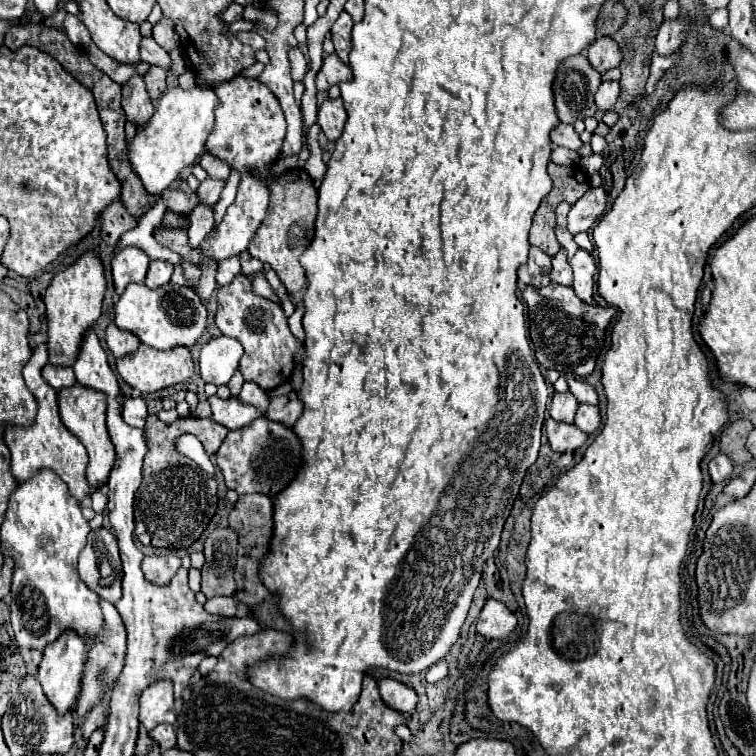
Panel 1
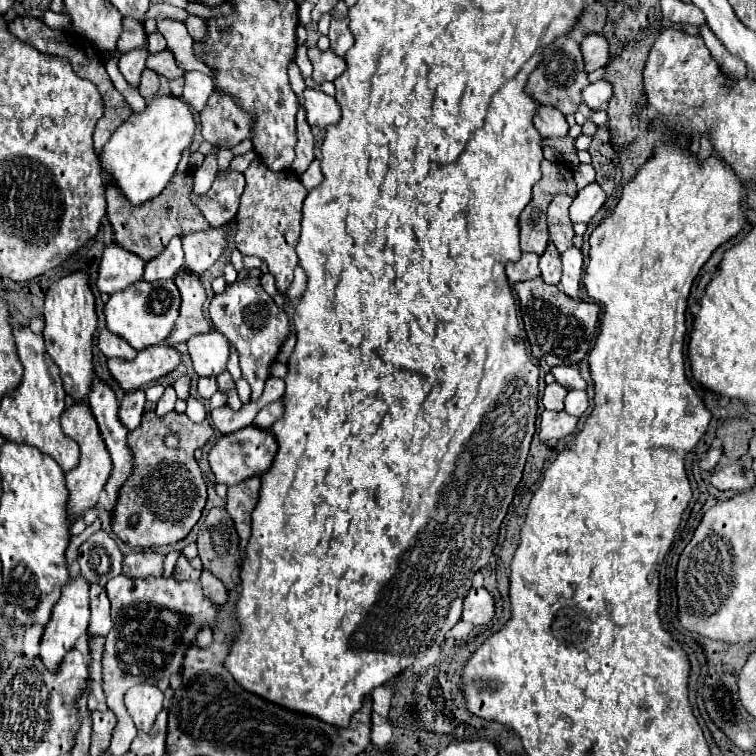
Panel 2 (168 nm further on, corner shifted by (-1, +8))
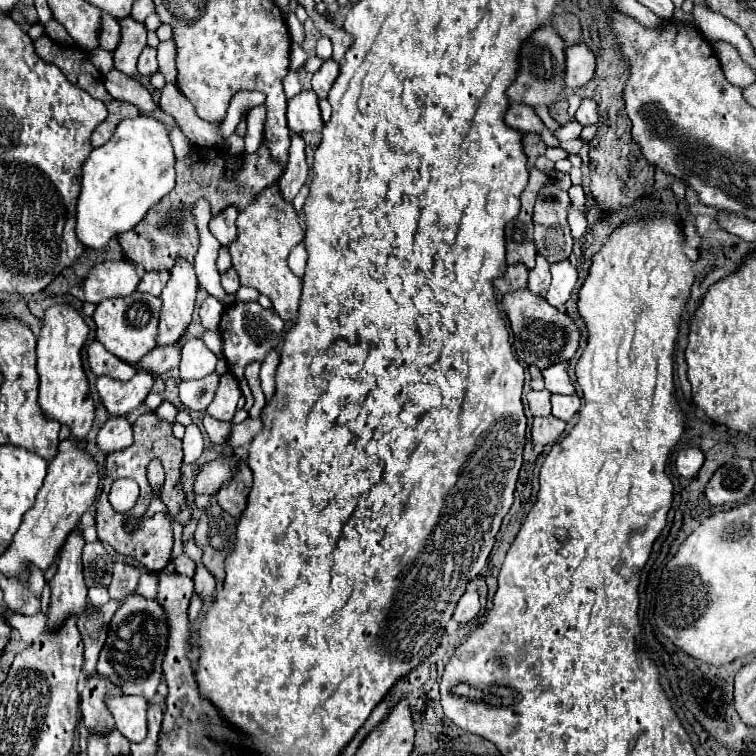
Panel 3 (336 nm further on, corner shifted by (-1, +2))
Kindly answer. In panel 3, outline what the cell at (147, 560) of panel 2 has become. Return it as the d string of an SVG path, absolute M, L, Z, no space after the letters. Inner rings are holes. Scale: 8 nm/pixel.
M115 563L113 567L113 579L109 583L109 595L111 599L123 601L127 595L131 595L137 587L141 571L137 567L125 565L125 563Z

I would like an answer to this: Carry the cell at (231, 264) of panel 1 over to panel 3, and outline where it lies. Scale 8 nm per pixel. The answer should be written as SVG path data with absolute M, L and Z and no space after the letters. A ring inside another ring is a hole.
M207 297L207 299L201 303L201 309L199 309L201 325L203 325L207 331L217 331L221 313L223 313L223 305L221 305L215 297Z

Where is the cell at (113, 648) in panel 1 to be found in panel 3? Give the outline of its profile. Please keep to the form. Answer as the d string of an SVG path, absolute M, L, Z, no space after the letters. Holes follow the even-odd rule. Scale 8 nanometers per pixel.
M91 587L91 589L89 589L89 601L91 601L93 605L103 605L103 603L107 603L107 601L109 601L107 589L103 589L103 587Z

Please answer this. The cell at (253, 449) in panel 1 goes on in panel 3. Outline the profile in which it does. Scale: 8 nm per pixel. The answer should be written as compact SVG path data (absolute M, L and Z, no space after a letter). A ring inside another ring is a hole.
M227 455L227 457L221 457L221 459L207 463L199 471L199 475L195 477L193 493L195 495L201 495L201 493L215 495L219 491L219 487L231 479L235 467L237 467L237 459L233 455Z

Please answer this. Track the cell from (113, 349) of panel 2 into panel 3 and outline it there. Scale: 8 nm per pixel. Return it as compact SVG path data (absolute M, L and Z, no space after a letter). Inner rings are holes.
M97 341L89 343L87 347L87 361L89 361L89 369L93 375L107 375L111 379L119 379L119 381L129 381L135 375L135 367L123 363L121 359L117 359L115 355L111 355L109 351L105 351L105 347Z

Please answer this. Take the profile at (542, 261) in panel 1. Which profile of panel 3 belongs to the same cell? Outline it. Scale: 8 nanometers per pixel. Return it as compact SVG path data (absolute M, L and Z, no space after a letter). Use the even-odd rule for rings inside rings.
M521 263L511 265L511 267L507 267L505 275L495 281L495 287L501 289L501 291L525 289L525 285L527 285L527 275L529 275L529 271L527 271L527 267L523 267Z

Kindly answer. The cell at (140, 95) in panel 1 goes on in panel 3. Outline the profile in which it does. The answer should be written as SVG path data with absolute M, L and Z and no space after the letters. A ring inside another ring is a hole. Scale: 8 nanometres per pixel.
M133 17L119 19L121 25L121 41L119 47L113 51L115 69L133 77L137 73L137 57L147 45L147 31L143 23L137 23Z

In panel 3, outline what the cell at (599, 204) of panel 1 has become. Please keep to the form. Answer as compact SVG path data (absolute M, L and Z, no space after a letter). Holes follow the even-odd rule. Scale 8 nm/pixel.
M573 185L567 193L569 197L571 197L571 203L573 203L579 211L585 213L585 193L583 193L583 189L581 189L579 185Z

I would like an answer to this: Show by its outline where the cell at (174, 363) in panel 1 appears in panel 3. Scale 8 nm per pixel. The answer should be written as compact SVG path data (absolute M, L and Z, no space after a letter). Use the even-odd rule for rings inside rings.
M135 373L129 381L117 381L111 377L99 377L95 381L95 389L101 397L101 403L111 417L129 415L145 401L151 387L153 377L149 373Z

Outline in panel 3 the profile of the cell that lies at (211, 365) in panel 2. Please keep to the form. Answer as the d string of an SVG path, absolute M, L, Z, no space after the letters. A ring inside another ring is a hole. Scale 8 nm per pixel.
M187 339L181 347L181 363L179 375L181 379L201 379L215 371L217 355L201 341L201 339Z

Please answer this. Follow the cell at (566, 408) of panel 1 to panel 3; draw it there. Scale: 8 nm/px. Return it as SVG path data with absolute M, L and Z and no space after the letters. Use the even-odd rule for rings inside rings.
M529 391L525 395L525 403L531 411L531 415L551 415L551 393L549 391Z

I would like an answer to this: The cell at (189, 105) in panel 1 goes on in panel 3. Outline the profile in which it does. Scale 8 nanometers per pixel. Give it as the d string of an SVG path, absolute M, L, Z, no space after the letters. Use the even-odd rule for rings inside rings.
M139 115L135 119L123 119L117 125L115 135L105 145L95 147L81 167L81 193L77 199L77 213L75 213L77 219L75 233L79 243L83 243L83 247L87 249L101 249L111 241L111 237L133 229L145 217L145 213L175 187L173 165L175 165L173 147L169 143L167 129L161 121L147 115Z

